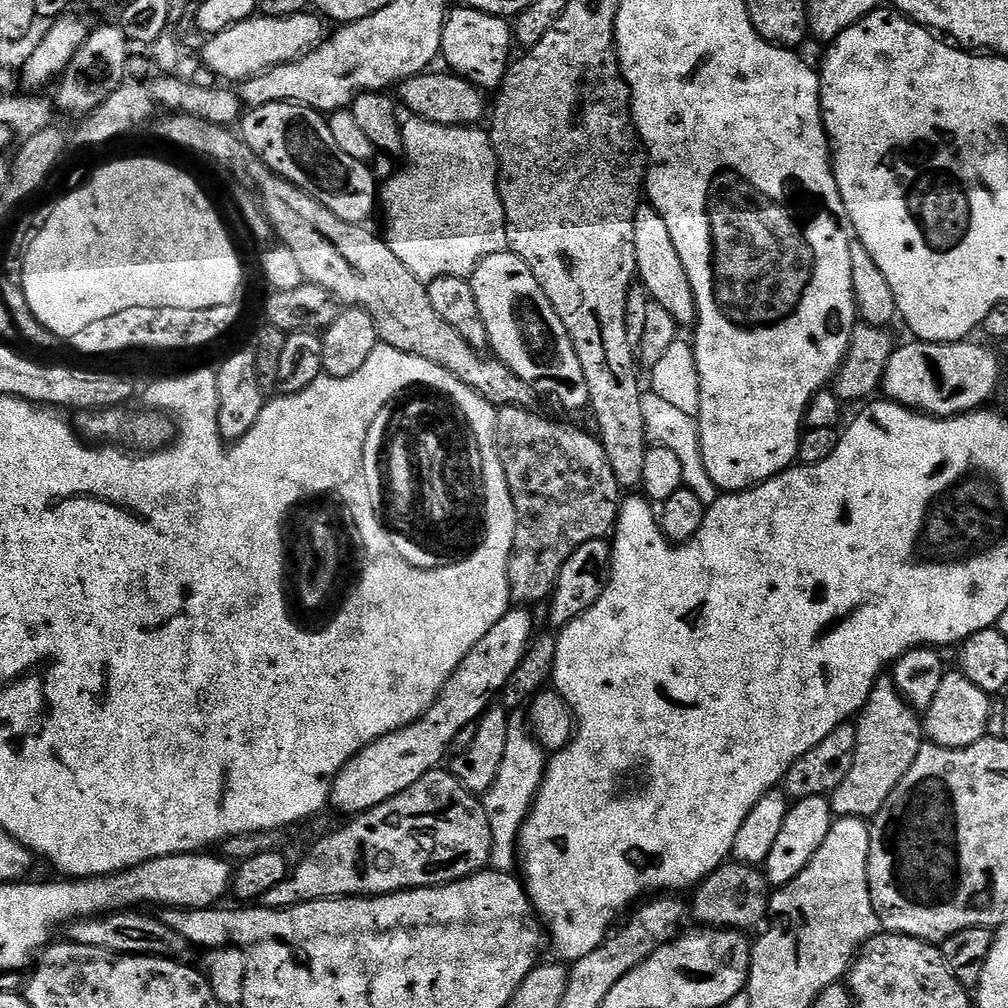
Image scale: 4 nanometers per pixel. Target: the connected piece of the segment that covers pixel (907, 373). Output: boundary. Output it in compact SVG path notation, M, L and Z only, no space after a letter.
M971 339L954 340L952 342L930 342L929 340L923 342L911 342L912 344L904 344L893 351L890 362L886 366L886 374L884 375L884 382L882 385L882 392L887 399L893 400L896 404L900 404L903 408L910 408L913 412L922 412L925 416L934 416L943 418L945 416L959 416L961 412L969 412L971 410L979 409L992 395L996 392L996 387L1000 384L1000 360L988 348L983 348L980 344L972 344Z

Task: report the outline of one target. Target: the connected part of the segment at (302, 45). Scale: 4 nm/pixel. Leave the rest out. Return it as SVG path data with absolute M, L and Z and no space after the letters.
M305 10L295 12L290 16L257 14L249 16L246 20L238 20L235 24L220 29L219 32L213 32L205 39L208 41L204 44L204 64L214 75L224 79L221 81L232 82L228 80L236 80L235 82L242 82L249 76L256 76L259 72L267 72L268 69L276 67L277 64L297 60L315 48L326 36L326 31L324 32L325 21L319 15L316 15L317 17L311 16L310 13L311 11Z

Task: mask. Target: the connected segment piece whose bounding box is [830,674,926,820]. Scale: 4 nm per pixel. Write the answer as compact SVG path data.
M881 674L876 680L867 702L855 717L854 727L856 745L842 782L830 793L830 803L837 817L853 816L868 820L886 806L886 798L890 798L894 786L898 786L906 770L914 766L914 758L918 758L918 750L926 737L917 709L900 695L888 674Z

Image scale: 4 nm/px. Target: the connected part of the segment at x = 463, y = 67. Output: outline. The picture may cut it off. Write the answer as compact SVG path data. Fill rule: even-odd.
M461 6L453 7L444 17L444 29L442 30L442 42L440 43L440 56L445 60L447 67L455 75L462 77L463 80L470 81L481 90L499 89L504 76L510 67L513 59L512 48L514 49L514 28L511 23L503 16L495 16L489 12L483 12L478 8Z

